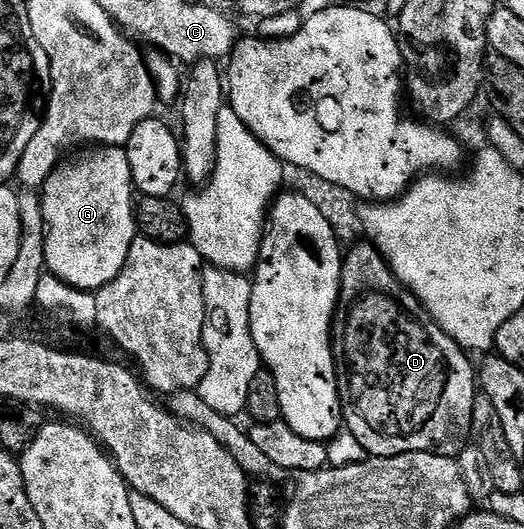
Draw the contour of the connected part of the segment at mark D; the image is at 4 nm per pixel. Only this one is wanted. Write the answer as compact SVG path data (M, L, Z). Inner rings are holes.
M362 241L356 245L352 251L348 250L343 256L343 268L341 269L341 289L339 290L339 305L337 308L337 318L333 324L333 335L339 343L343 346L343 355L341 351L341 363L347 367L351 367L351 388L346 388L345 398L342 400L343 404L343 423L345 424L346 430L350 432L353 437L357 437L357 441L361 443L364 449L367 451L368 456L377 459L388 459L394 455L404 455L405 453L413 453L414 451L428 451L434 455L449 455L452 457L458 456L465 447L468 446L469 440L467 438L471 435L471 430L473 430L473 424L465 417L451 417L449 413L437 413L437 397L441 395L447 395L449 391L449 381L451 377L465 377L463 373L457 373L453 371L453 367L447 367L445 369L445 359L443 359L443 349L437 347L435 339L431 339L433 335L421 335L419 327L417 325L411 325L399 311L397 307L387 299L389 297L389 291L385 291L387 295L373 295L371 289L367 289L367 281L371 279L373 283L371 285L403 285L403 282L397 278L397 276L391 272L391 268L388 267L387 262L384 261L383 255L378 251L375 246L370 243L370 241Z

